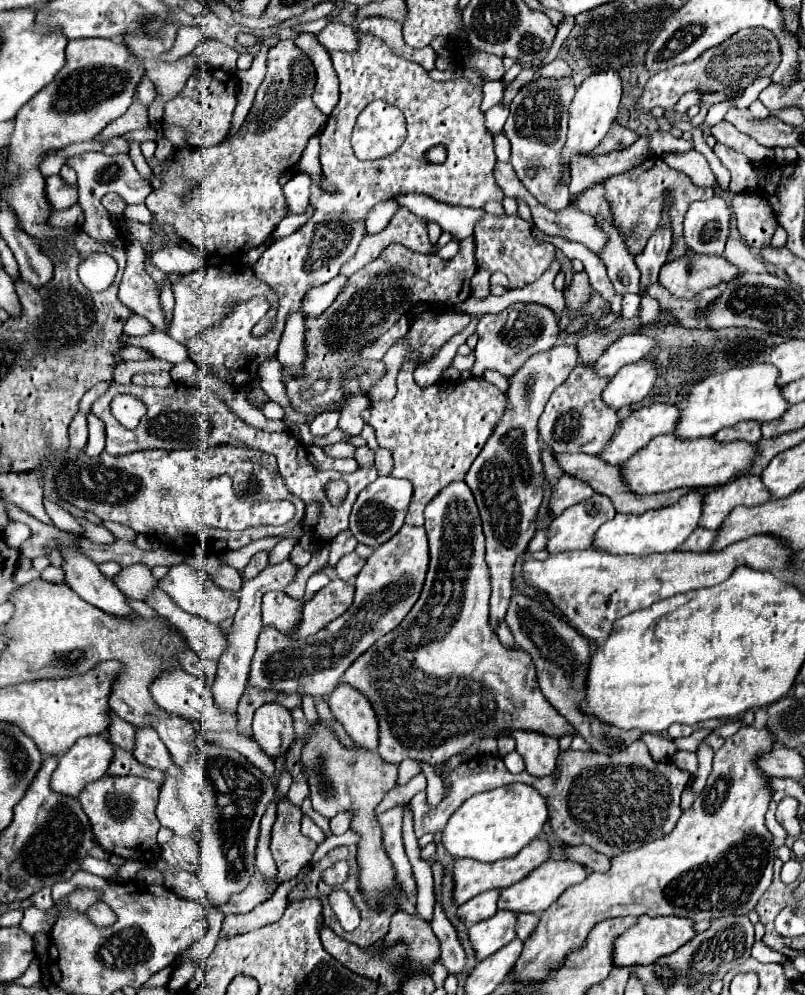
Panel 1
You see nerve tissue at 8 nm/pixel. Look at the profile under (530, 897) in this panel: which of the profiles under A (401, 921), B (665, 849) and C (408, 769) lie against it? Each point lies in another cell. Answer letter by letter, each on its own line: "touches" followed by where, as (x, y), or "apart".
A: apart
B: touches (562, 892)
C: apart

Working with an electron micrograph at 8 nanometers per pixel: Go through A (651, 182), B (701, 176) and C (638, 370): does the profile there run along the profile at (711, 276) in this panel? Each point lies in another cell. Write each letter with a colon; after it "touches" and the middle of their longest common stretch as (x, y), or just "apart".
A: touches (676, 258)
B: apart
C: apart

